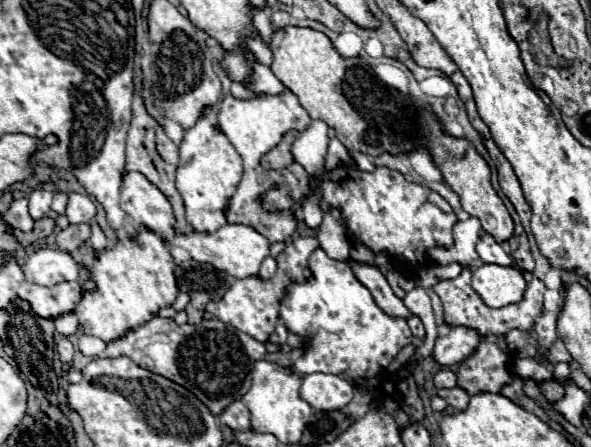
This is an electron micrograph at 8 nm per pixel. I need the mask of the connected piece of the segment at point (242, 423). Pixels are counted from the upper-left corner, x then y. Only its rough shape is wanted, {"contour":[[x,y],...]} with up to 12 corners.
{"contour":[[242,400],[222,410],[218,420],[232,430],[248,430],[250,414]]}

